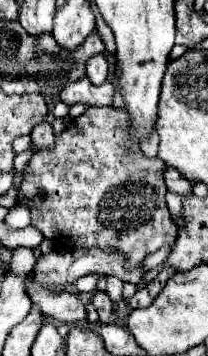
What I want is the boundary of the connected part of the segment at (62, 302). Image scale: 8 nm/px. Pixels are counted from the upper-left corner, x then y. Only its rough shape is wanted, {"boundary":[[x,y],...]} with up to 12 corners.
{"boundary":[[27,282],[29,298],[45,316],[65,324],[87,318],[67,290]]}

